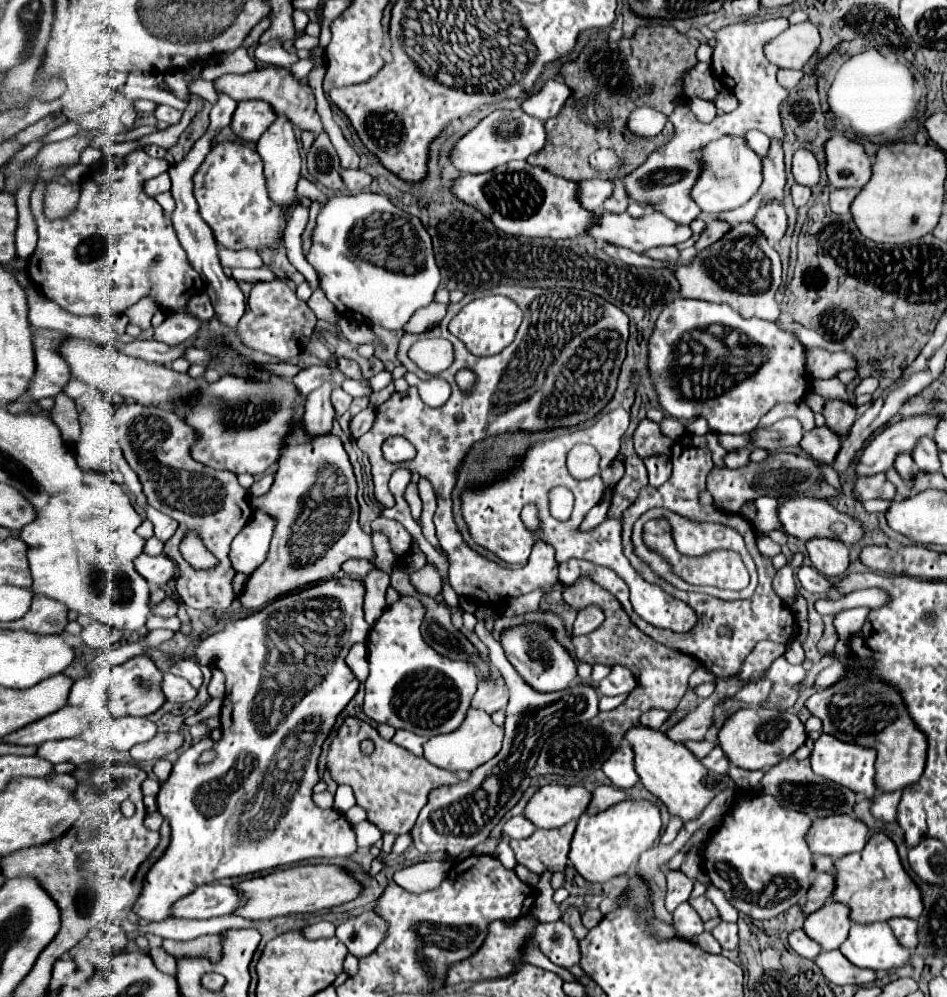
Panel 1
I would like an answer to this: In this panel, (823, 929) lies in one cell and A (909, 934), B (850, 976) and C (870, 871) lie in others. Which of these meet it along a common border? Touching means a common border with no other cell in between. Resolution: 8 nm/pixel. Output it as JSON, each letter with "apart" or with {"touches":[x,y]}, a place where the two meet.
{"A":"apart","B":{"touches":[830,949]},"C":{"touches":[845,905]}}

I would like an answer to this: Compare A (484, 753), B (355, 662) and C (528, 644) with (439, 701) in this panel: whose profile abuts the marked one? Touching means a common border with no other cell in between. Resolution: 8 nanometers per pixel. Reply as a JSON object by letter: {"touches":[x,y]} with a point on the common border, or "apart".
{"A":{"touches":[453,730]},"B":{"touches":[367,662]},"C":"apart"}

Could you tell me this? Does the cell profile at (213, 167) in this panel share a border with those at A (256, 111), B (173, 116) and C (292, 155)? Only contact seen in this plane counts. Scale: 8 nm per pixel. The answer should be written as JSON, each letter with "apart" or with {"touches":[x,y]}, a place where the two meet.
{"A":{"touches":[245,143]},"B":"apart","C":{"touches":[265,180]}}

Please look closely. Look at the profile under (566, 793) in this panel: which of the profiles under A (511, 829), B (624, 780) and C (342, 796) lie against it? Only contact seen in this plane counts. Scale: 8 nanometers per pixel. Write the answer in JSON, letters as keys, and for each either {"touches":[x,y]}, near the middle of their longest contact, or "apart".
{"A":{"touches":[529,821]},"B":"apart","C":"apart"}

